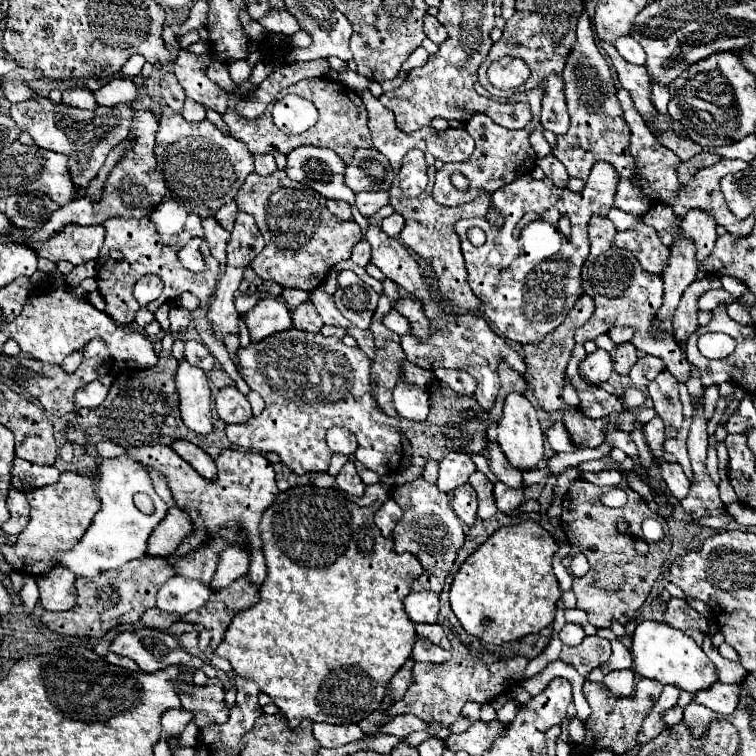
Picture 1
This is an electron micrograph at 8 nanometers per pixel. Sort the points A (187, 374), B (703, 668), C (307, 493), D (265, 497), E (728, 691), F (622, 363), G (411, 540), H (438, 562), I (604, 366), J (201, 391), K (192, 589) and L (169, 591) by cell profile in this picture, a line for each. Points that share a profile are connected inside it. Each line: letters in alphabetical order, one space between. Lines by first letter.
A J
B
C
D
E
F
G H
I
K L

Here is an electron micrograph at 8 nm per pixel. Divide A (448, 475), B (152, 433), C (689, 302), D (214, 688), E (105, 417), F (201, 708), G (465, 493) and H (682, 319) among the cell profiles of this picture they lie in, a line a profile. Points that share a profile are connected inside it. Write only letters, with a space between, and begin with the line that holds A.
A
B E
C H
D F
G

